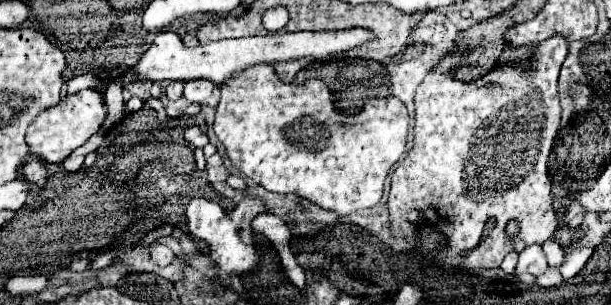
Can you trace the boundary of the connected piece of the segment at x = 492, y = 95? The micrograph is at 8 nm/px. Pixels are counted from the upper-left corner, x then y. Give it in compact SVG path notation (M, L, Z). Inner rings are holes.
M555 34L555 36L539 42L535 46L535 54L523 64L525 68L517 68L515 64L499 64L497 68L493 68L491 72L487 72L485 76L473 80L473 82L463 82L459 78L455 78L455 62L461 62L467 58L467 54L463 54L463 50L457 50L449 56L445 56L427 76L425 80L419 84L417 92L415 92L415 140L413 140L413 148L407 154L407 158L397 166L397 170L391 176L391 192L389 192L389 212L391 212L391 228L397 236L415 236L417 234L417 222L419 220L429 220L435 228L439 228L441 232L447 234L447 248L443 248L437 256L435 262L443 264L445 268L449 266L461 266L467 270L479 270L479 268L495 268L501 264L501 260L505 258L505 254L509 254L511 250L525 250L531 244L543 244L545 240L549 240L555 232L557 220L555 220L555 212L553 212L553 194L551 194L551 178L547 172L547 160L553 148L553 140L557 136L559 130L559 118L561 118L561 106L559 106L559 96L557 96L557 78L559 78L559 70L561 64L567 56L569 50L569 42L563 34ZM515 218L519 220L519 234L509 238L505 236L505 224Z

